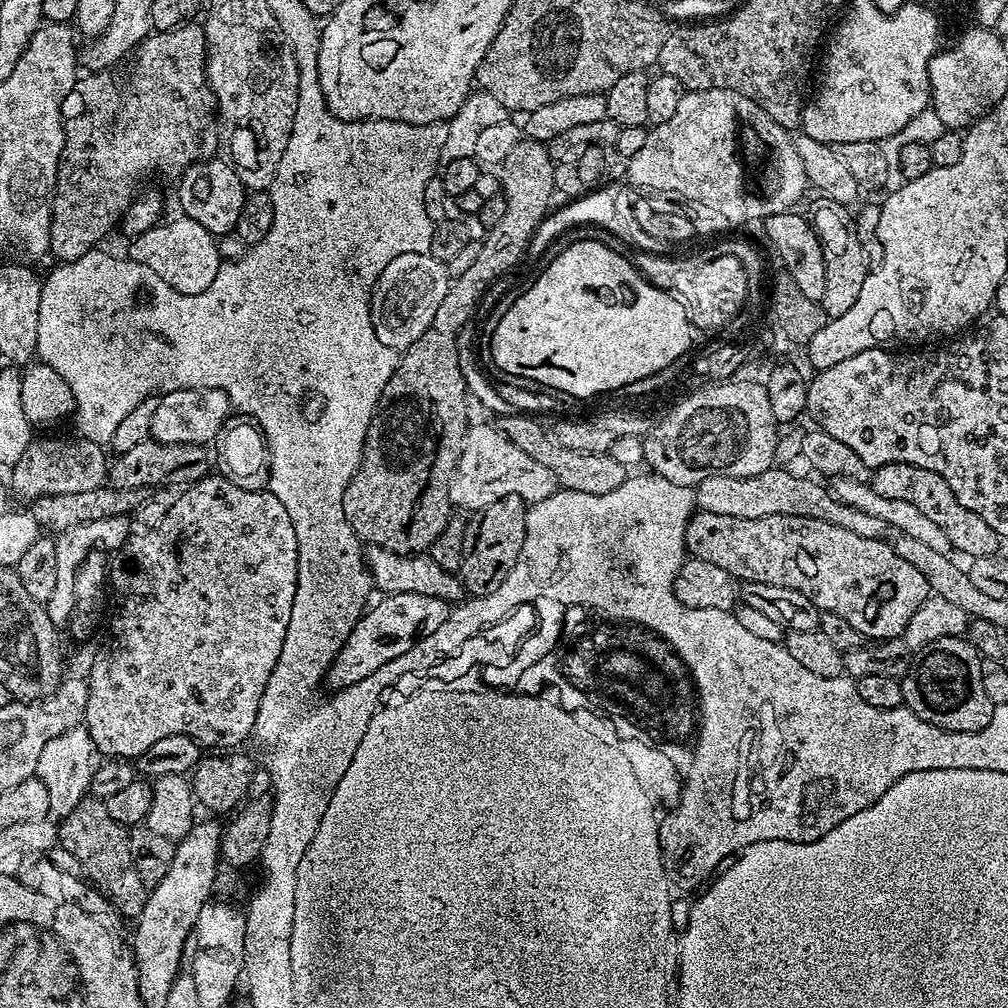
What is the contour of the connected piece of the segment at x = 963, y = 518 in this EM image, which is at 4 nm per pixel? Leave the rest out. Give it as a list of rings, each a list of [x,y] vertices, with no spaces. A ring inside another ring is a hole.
[[[883,464],[871,473],[870,483],[872,489],[884,498],[898,498],[901,502],[918,506],[918,510],[922,510],[922,514],[926,514],[930,522],[946,530],[946,538],[950,538],[957,553],[965,552],[968,558],[997,555],[999,548],[996,547],[1002,544],[1001,537],[996,535],[993,528],[986,526],[986,522],[982,522],[982,518],[978,518],[974,510],[966,510],[966,506],[958,502],[954,490],[950,490],[948,479],[942,474],[913,464]]]

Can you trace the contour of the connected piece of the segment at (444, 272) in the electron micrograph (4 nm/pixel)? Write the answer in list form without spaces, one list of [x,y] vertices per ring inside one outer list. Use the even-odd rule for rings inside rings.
[[[430,252],[398,254],[398,258],[394,258],[394,262],[390,262],[390,266],[386,266],[386,270],[382,270],[374,293],[374,304],[378,309],[379,319],[380,316],[384,319],[384,328],[382,324],[380,332],[381,342],[397,350],[407,350],[414,342],[418,342],[418,338],[422,338],[422,334],[426,334],[430,322],[434,322],[434,313],[438,311],[442,298],[446,298],[449,283],[449,265],[432,257]]]

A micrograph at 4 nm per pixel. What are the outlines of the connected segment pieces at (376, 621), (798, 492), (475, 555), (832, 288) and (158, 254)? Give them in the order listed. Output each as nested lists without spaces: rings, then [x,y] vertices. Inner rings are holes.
[[[393,592],[380,599],[384,600],[378,601],[365,616],[363,613],[357,619],[356,624],[352,628],[352,633],[344,639],[344,644],[338,650],[334,662],[328,667],[326,684],[329,684],[329,689],[349,688],[358,682],[362,682],[362,678],[370,678],[370,674],[374,674],[374,670],[378,670],[382,666],[386,666],[386,662],[406,654],[406,650],[410,650],[410,646],[415,640],[419,640],[421,636],[434,634],[434,630],[438,630],[438,626],[442,626],[442,622],[446,622],[450,611],[449,601],[439,600],[430,594]]]
[[[773,466],[762,474],[746,478],[711,476],[695,485],[695,507],[701,512],[730,514],[743,520],[766,518],[779,512],[787,516],[809,516],[822,522],[830,522],[834,526],[842,526],[842,530],[854,530],[854,534],[862,534],[862,538],[875,540],[884,540],[886,534],[889,534],[889,524],[882,518],[874,518],[874,514],[866,514],[866,510],[856,510],[854,506],[844,504],[836,499],[831,487],[823,488],[816,480],[807,480],[804,476],[795,476],[788,471],[792,470],[784,466]]]
[[[507,496],[479,509],[477,516],[480,516],[477,520],[469,519],[464,529],[464,554],[459,561],[458,572],[472,596],[485,596],[500,585],[514,562],[518,562],[526,534],[528,508],[519,496]]]
[[[825,199],[824,204],[810,212],[810,219],[821,244],[834,242],[824,246],[824,261],[826,262],[826,294],[822,301],[827,316],[841,316],[858,302],[858,294],[862,294],[862,284],[866,282],[870,271],[870,263],[864,257],[864,244],[857,221],[851,216],[849,209],[836,201]],[[822,224],[822,226],[818,226]]]
[[[185,216],[163,221],[141,235],[133,237],[126,251],[127,259],[143,260],[144,265],[154,271],[162,282],[184,294],[198,294],[206,290],[222,263],[219,241],[204,226]]]

